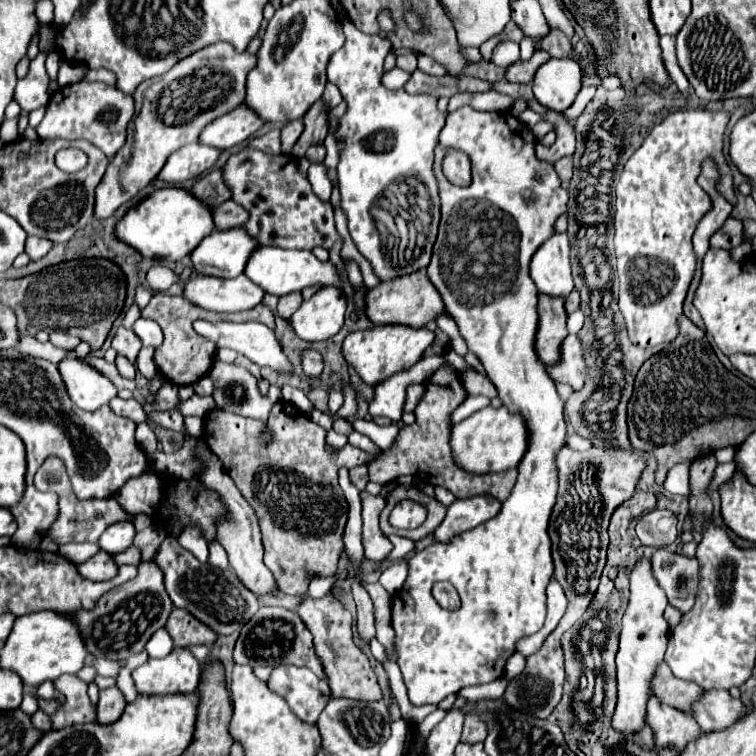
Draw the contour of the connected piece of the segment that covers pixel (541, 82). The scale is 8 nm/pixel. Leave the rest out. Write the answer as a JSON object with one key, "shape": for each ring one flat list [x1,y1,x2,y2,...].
{"shape":[[551,58,535,74,535,100,549,110,563,112,577,98,581,90,581,78,581,66,577,64,577,60]]}

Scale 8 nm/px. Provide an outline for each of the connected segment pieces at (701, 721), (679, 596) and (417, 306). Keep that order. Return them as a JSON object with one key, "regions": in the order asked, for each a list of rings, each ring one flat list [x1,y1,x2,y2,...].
{"regions":[[[727,690,703,692,703,698,695,704,695,722,703,732,721,732,745,714,747,708,741,698,731,698]],[[659,548,651,558,657,584,663,588,671,606,683,614,693,608,699,586,699,564,695,558,687,558,665,548]],[[419,270,419,272,403,276,403,278,381,282,373,290,369,290,367,292,367,316,373,324,395,322,395,324,409,324,415,328,423,328,429,322,435,322,439,316,449,316,449,314,445,310,445,304,443,304,439,292,435,290,435,286,429,280,427,270]]]}

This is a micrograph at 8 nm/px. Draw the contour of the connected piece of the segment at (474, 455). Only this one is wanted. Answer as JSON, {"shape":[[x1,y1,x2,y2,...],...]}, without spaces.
{"shape":[[505,406,501,408,483,408,451,430,449,446,453,452,453,460,459,468,471,474,489,474,489,472,503,472,517,468,519,460,523,458,527,450,527,430,525,422,519,420,519,416,513,416,507,412]]}

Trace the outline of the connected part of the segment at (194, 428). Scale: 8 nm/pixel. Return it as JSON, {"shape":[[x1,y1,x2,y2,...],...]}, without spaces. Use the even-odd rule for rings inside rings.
{"shape":[[188,416,184,418,185,429,192,436,202,436,204,432,204,418,198,416]]}

